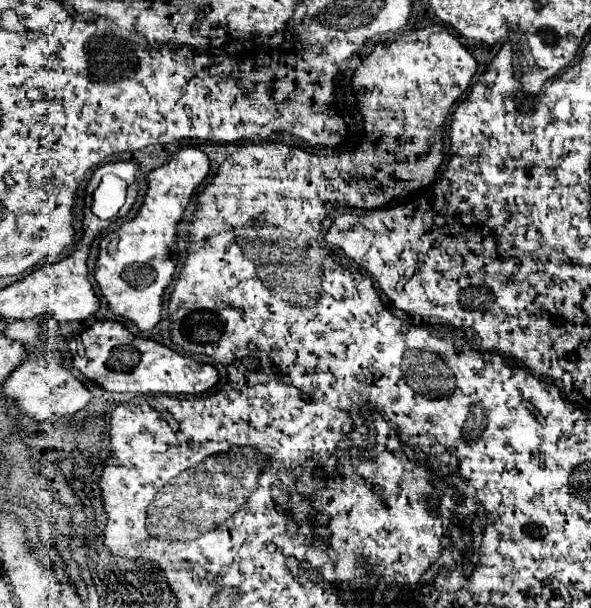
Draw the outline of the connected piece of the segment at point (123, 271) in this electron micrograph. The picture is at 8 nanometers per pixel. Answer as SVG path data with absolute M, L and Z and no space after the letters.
M198 147L178 149L166 165L160 165L148 173L148 177L146 177L148 189L146 189L144 203L136 218L125 222L122 227L108 233L100 241L94 279L96 279L104 299L108 301L110 311L114 315L120 315L120 317L132 321L140 331L150 331L160 321L162 293L170 285L172 273L174 273L174 263L170 261L170 247L174 247L174 243L176 243L176 225L178 225L180 215L184 213L186 205L190 203L192 191L206 179L208 171L210 171L210 159Z

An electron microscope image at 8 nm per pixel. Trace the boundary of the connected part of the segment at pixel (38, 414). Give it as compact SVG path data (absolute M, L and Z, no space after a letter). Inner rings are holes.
M36 317L36 319L26 319L26 321L14 321L2 331L8 339L20 341L26 349L24 363L18 365L8 375L8 379L2 383L2 393L6 397L12 397L18 411L24 417L30 417L34 421L48 421L54 415L56 417L70 417L76 411L80 411L82 407L86 407L92 399L86 385L80 379L76 379L62 365L62 357L54 349L56 327L58 327L56 321L52 321L52 319L44 321L44 317ZM46 349L52 349L52 351L46 351Z

